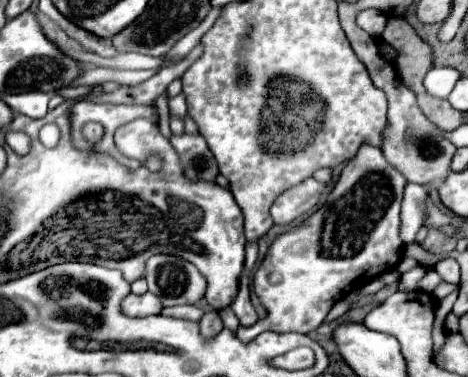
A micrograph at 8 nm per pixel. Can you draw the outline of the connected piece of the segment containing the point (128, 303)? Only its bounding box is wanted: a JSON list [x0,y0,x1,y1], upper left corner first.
[121,291,162,318]

